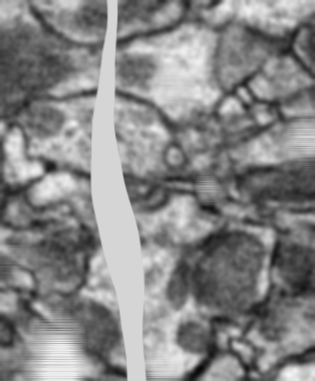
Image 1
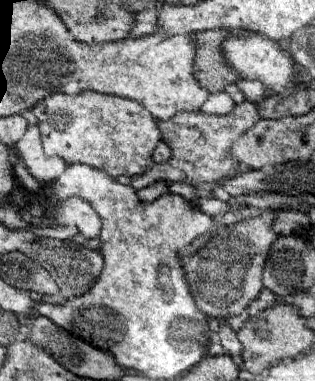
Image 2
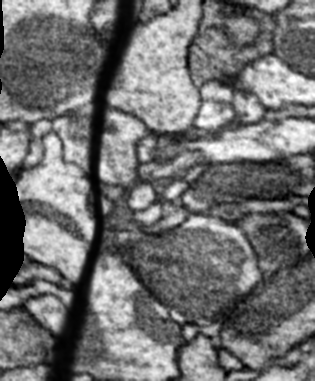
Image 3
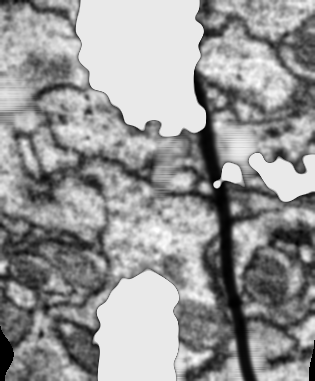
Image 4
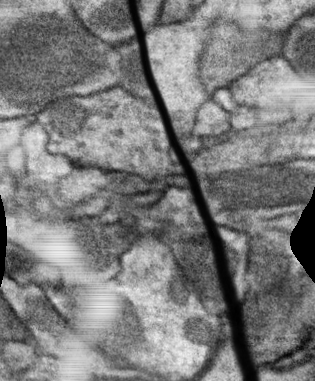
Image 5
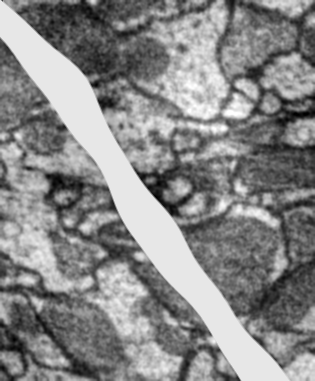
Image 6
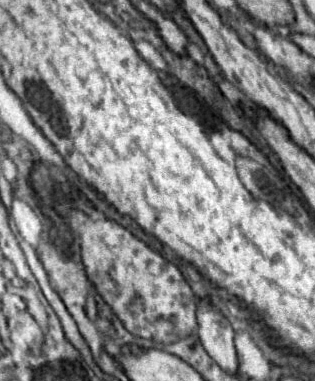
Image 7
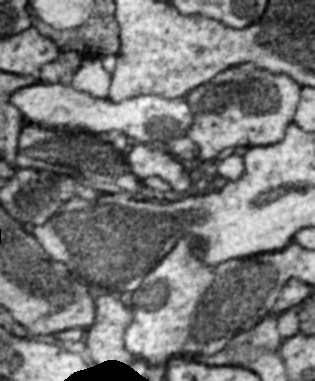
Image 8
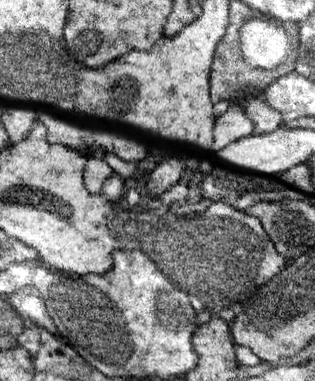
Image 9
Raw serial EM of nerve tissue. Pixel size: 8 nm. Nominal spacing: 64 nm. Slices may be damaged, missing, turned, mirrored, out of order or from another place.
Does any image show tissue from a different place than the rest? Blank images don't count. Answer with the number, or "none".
7

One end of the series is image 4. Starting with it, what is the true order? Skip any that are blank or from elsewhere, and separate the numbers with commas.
4, 2, 1, 5, 6, 3, 9, 8

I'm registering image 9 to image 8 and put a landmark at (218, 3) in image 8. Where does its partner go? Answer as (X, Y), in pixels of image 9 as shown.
(111, 42)

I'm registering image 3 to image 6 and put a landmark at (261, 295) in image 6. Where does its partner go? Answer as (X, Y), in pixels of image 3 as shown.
(231, 306)

